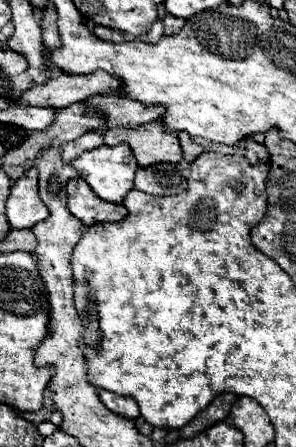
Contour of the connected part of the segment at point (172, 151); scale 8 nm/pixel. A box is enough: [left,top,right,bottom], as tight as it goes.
[103,122,181,168]

